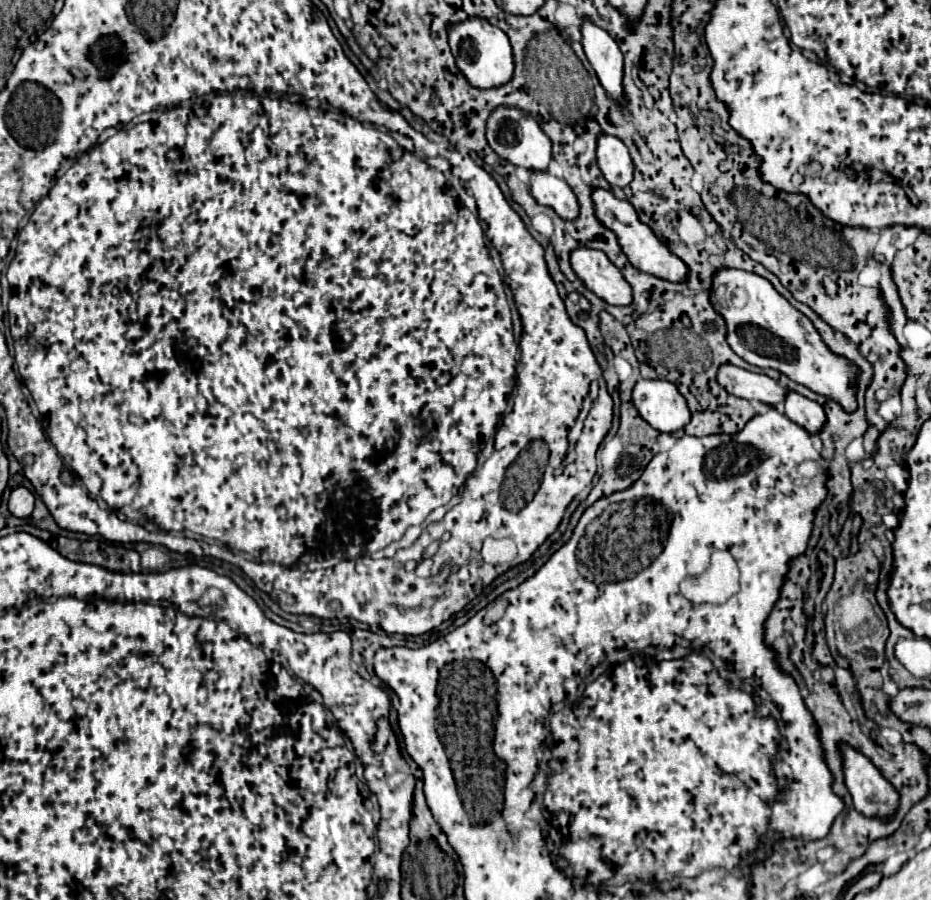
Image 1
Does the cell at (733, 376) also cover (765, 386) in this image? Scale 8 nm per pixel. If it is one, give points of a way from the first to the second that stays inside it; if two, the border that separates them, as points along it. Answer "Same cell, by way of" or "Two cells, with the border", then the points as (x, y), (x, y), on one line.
Same cell, by way of (750, 380)

